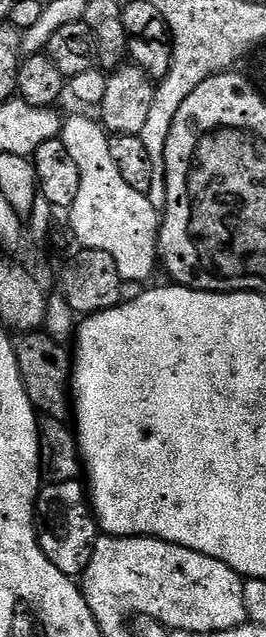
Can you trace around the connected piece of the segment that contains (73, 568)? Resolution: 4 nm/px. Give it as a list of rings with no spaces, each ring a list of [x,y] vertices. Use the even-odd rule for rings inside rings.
[[[61,477],[49,482],[46,482],[41,492],[37,494],[35,504],[37,541],[49,565],[55,565],[63,573],[77,577],[87,569],[99,538],[97,515],[93,511],[86,484],[80,478]]]

